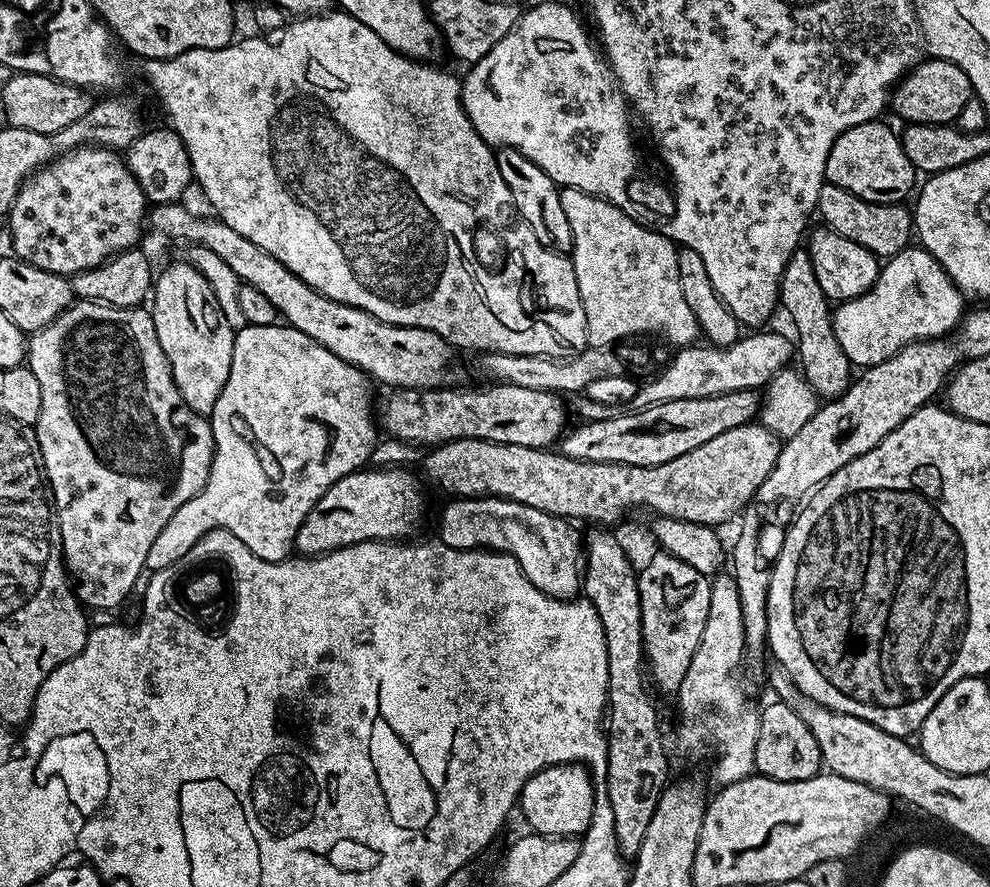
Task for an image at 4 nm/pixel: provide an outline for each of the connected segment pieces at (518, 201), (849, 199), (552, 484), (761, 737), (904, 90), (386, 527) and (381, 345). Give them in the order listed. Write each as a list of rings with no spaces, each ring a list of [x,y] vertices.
[[[497,148],[495,153],[502,182],[506,182],[510,198],[526,226],[530,226],[530,230],[534,232],[534,238],[538,238],[542,246],[552,249],[553,252],[571,253],[572,231],[570,221],[566,218],[566,210],[562,210],[558,185],[548,177],[546,170],[534,166],[534,162],[530,162],[526,154],[518,154],[516,148]]]
[[[824,183],[818,194],[816,212],[823,223],[833,228],[842,238],[850,238],[850,242],[858,242],[858,246],[866,246],[878,258],[887,258],[898,254],[903,248],[909,247],[914,236],[914,212],[911,207],[903,203],[875,204],[866,202],[850,190],[842,190],[842,186]]]
[[[753,422],[726,430],[702,446],[662,462],[661,465],[640,466],[618,462],[582,462],[578,458],[566,458],[558,450],[462,438],[447,440],[423,453],[423,479],[449,492],[447,495],[452,498],[500,496],[504,500],[534,506],[534,510],[542,510],[551,516],[563,516],[569,522],[589,520],[592,526],[612,526],[608,524],[618,523],[631,508],[649,508],[657,517],[719,526],[734,519],[736,515],[739,517],[745,511],[743,508],[755,501],[756,491],[762,482],[766,482],[770,470],[774,470],[774,462],[778,462],[781,443],[781,437],[775,432],[759,422]]]
[[[779,702],[771,703],[760,708],[755,771],[782,782],[798,782],[817,775],[821,771],[822,761],[818,742],[810,726],[806,726],[806,722],[802,722],[802,718],[798,718],[790,706]]]
[[[924,58],[893,88],[890,108],[901,116],[901,121],[909,124],[952,124],[962,106],[966,106],[973,96],[970,78],[966,78],[966,74],[962,74],[954,62]]]
[[[368,466],[338,478],[306,514],[298,526],[294,548],[301,557],[315,558],[367,540],[403,541],[420,524],[424,516],[421,481],[407,467]]]
[[[179,202],[158,204],[149,211],[147,223],[156,232],[172,240],[189,240],[189,245],[200,245],[214,250],[222,258],[233,277],[240,284],[248,284],[262,298],[276,307],[283,323],[289,328],[302,330],[314,342],[326,346],[330,354],[338,354],[346,362],[360,368],[377,385],[389,384],[392,390],[401,388],[442,388],[453,383],[452,355],[454,349],[434,330],[387,324],[366,310],[346,306],[334,298],[326,298],[317,288],[298,278],[278,258],[266,254],[262,246],[254,246],[250,238],[242,238],[238,230],[230,230],[219,218],[190,214]]]

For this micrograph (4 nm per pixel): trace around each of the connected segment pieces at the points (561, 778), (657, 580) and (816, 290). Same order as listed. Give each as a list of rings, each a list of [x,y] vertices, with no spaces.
[[[579,762],[571,764],[551,764],[541,772],[535,772],[522,786],[518,797],[518,812],[524,815],[524,820],[529,824],[531,831],[537,836],[570,836],[583,837],[592,825],[592,815],[596,805],[596,785],[592,782],[592,774]]]
[[[658,554],[650,562],[650,566],[638,572],[636,585],[640,591],[644,655],[651,683],[655,687],[657,684],[664,692],[675,693],[682,686],[682,678],[686,678],[686,670],[690,670],[690,660],[694,658],[694,650],[698,650],[698,642],[702,642],[702,630],[706,627],[708,613],[709,577],[701,575],[698,570],[677,557]]]
[[[796,251],[786,262],[786,270],[782,270],[780,275],[779,307],[788,311],[788,316],[800,335],[798,364],[800,360],[799,371],[805,382],[821,401],[837,400],[854,379],[854,365],[846,358],[842,346],[838,346],[838,338],[832,329],[833,309],[828,296],[822,294],[822,286],[818,286],[814,262],[810,262],[807,251]]]

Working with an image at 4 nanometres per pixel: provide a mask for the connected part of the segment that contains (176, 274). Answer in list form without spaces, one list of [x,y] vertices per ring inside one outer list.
[[[187,262],[168,264],[161,272],[159,269],[155,273],[154,287],[150,293],[150,311],[154,318],[154,330],[158,330],[158,342],[162,342],[162,354],[166,354],[170,362],[178,394],[186,406],[190,406],[190,410],[207,417],[218,402],[218,394],[222,394],[222,386],[226,386],[226,378],[230,378],[230,358],[234,354],[236,332],[227,325],[206,278]]]

